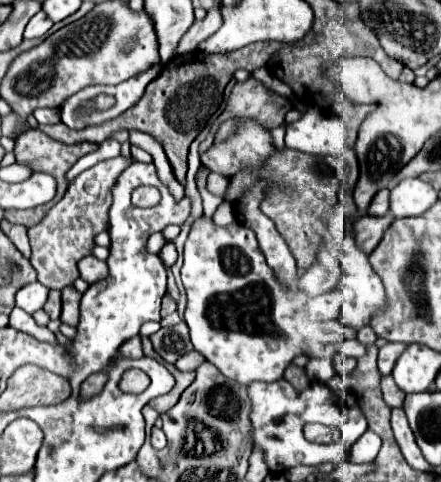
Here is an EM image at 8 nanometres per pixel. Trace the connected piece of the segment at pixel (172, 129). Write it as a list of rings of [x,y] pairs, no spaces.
[[[266,41],[266,43],[254,43],[246,45],[236,51],[228,53],[204,53],[204,51],[192,51],[186,55],[180,55],[164,65],[164,69],[158,73],[158,79],[150,81],[142,99],[130,107],[126,113],[122,113],[118,119],[112,119],[110,123],[104,123],[102,127],[86,127],[82,131],[74,131],[66,127],[64,123],[56,125],[40,125],[38,129],[44,131],[48,137],[62,141],[62,143],[102,143],[112,133],[124,129],[124,131],[142,131],[152,135],[156,141],[162,143],[168,161],[174,169],[176,179],[184,185],[186,183],[186,171],[188,171],[188,149],[190,143],[198,137],[198,133],[206,127],[208,119],[218,111],[222,99],[224,99],[224,87],[234,77],[236,69],[248,69],[254,71],[258,67],[264,67],[268,59],[278,53],[284,47],[284,43],[278,41]]]

